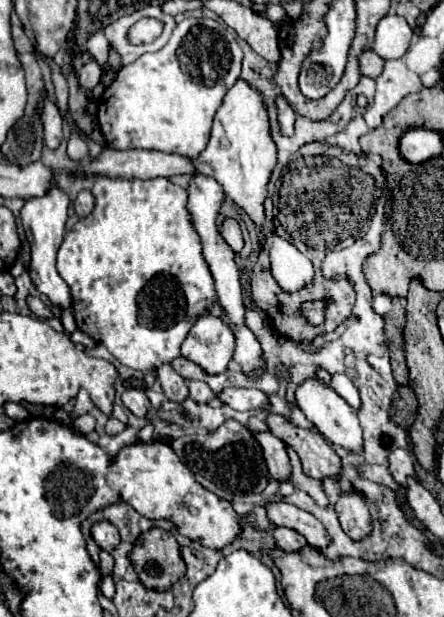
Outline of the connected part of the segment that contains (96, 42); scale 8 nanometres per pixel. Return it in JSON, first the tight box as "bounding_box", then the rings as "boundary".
{"bounding_box":[86,30,108,66],"boundary":[[[100,30],[88,36],[86,50],[96,56],[96,60],[100,62],[100,66],[106,64],[106,60],[108,60],[108,42],[106,42],[106,38],[104,38],[104,34]]]}

